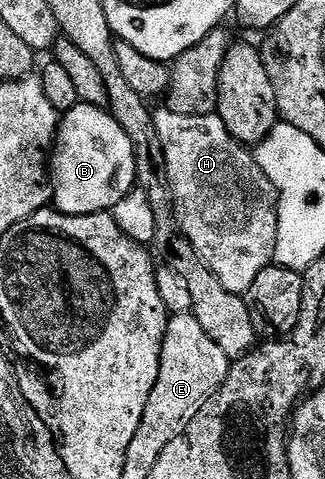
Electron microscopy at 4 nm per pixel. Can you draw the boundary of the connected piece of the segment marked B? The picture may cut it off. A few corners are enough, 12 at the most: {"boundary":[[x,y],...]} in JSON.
{"boundary":[[73,104],[50,154],[51,204],[107,213],[137,188],[107,108]]}

